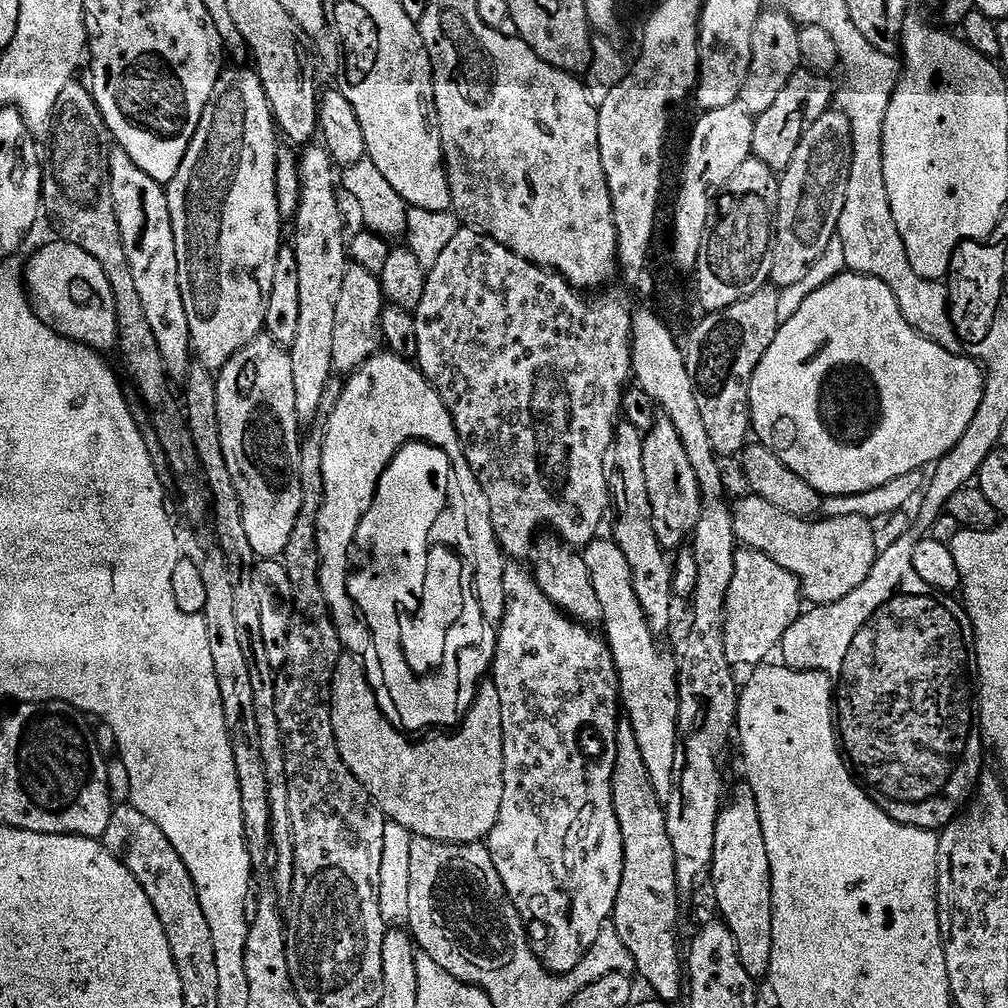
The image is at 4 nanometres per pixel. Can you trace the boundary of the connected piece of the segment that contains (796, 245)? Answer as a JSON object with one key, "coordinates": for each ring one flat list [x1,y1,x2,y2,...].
{"coordinates":[[829,110,804,131,790,166,779,177,780,201,776,211,771,283,783,290,806,278,806,270,822,258,822,250,837,235,842,210,846,206,846,186,850,182,852,132,844,113]]}

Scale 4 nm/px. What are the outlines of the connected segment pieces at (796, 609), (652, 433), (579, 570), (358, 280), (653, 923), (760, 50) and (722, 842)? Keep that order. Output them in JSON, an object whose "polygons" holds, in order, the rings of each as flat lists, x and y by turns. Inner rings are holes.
{"polygons":[[[741,547,734,562,734,578,730,582,730,590,724,607,724,645,729,664,752,664,760,666,769,659,768,652,775,653,780,647,780,639,786,634,788,627,802,615,802,589,790,570,778,566,766,554,750,547]],[[657,419,652,429,646,432,642,450,642,467,646,469,646,490,650,490,650,506,654,510,654,530,664,549,672,550,687,541,698,526,700,511,704,505,700,498,698,478,690,458,686,458,686,446,674,430,674,422]],[[556,534,537,535,534,541,534,579,538,586,554,602,561,612,585,626,596,626,603,618,602,605,598,602,597,591,590,580,583,555,573,545,567,544]],[[352,264,344,271,342,294,334,310,334,354,332,366,337,373,351,374,361,368,370,357,382,348,380,316,386,307,384,292,377,273]],[[628,722,619,725,614,751,612,797,624,839,624,869,610,920,630,950,635,971,640,971,641,978,656,991,653,992,655,999,661,1002,676,1000,686,992,682,944,680,948,680,940,676,937,682,891,676,883,675,848,667,832,666,808,651,785,635,732]],[[765,10,760,13,758,22,754,26,750,70,746,74,746,82,742,86,739,99,749,117,755,118,770,110,770,106,774,106,775,100,778,99,778,94,782,94,786,82,790,82,790,78,801,71,799,33,800,28,796,21,790,19,786,13,779,10]],[[746,782,735,790,730,804,721,809,714,831,714,852,710,869,710,884,717,891,718,912,721,912,723,923,734,934,738,946,738,958,746,966,746,974,753,978,764,978,768,975,770,958,774,950,774,914,772,913,772,871,770,858,766,854,766,838,762,834,761,815,758,814,757,799]]]}

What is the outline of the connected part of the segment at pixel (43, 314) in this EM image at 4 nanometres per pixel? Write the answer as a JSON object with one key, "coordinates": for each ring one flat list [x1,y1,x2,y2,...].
{"coordinates":[[55,243,38,249,28,264,28,272,26,268,26,291,30,303,36,315,52,327,56,335,108,354,118,344,116,303,114,290,110,290,110,278,106,278,106,270,102,270,86,250,73,244]]}

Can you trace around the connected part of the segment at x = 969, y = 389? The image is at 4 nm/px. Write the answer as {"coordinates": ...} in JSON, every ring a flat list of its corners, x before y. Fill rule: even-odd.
{"coordinates":[[845,271,843,276,834,278,810,294,810,298,798,306,798,314,794,314,794,318,781,323,774,342,770,342,770,350,766,350,762,362,758,362,758,370,754,370,748,393,752,407,751,431,759,443,768,447,786,467,819,492,821,497,857,496,885,486,904,474,927,469,927,464,932,466,939,462,956,445,958,438,966,434,966,426,970,426,974,414,978,414,978,402,982,402,984,393,984,370,971,356,948,352,923,336,917,328,910,326,898,306,898,298,894,298,886,282,873,276,857,276,854,272]]}

